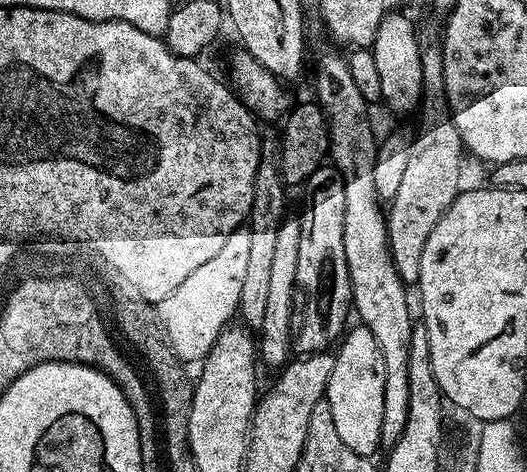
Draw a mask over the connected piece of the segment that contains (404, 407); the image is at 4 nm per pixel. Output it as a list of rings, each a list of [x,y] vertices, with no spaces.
[[[338,48],[323,49],[315,61],[315,93],[318,104],[327,118],[329,134],[329,161],[341,175],[345,183],[345,259],[349,267],[351,280],[351,300],[354,312],[359,312],[358,320],[366,325],[367,330],[377,339],[377,347],[385,363],[385,395],[383,396],[383,414],[381,415],[381,435],[379,444],[384,450],[390,451],[401,439],[401,431],[405,431],[405,419],[409,419],[409,347],[411,346],[411,305],[407,302],[407,289],[395,264],[391,259],[389,243],[387,242],[387,218],[384,206],[377,195],[377,186],[373,180],[373,163],[379,150],[375,129],[371,126],[369,103],[361,95],[353,79],[353,71],[349,71],[349,63],[344,54],[339,54]]]

